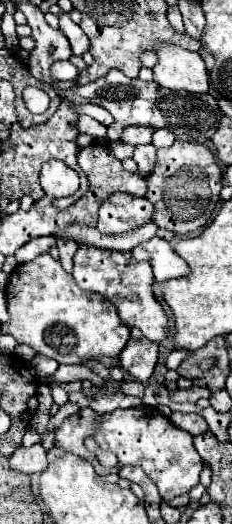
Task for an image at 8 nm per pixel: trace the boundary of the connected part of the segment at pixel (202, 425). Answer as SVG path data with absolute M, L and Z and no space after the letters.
M172 413L170 419L172 419L172 423L176 427L188 431L194 437L206 431L206 421L200 415L196 415L196 413Z

